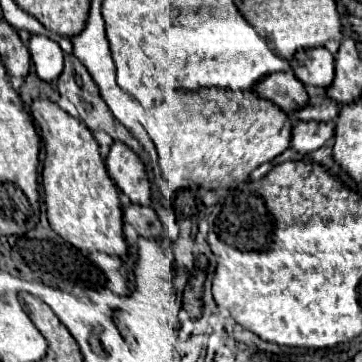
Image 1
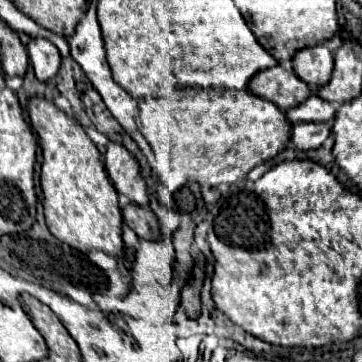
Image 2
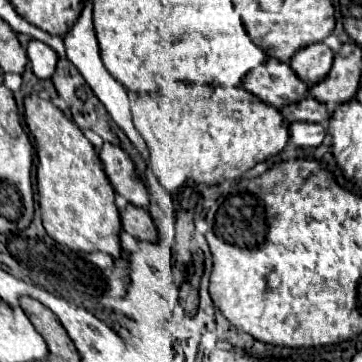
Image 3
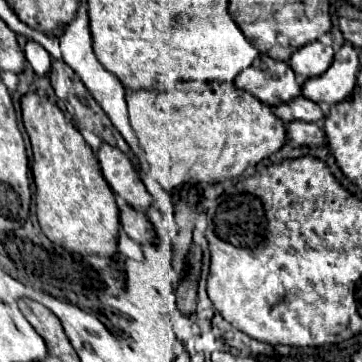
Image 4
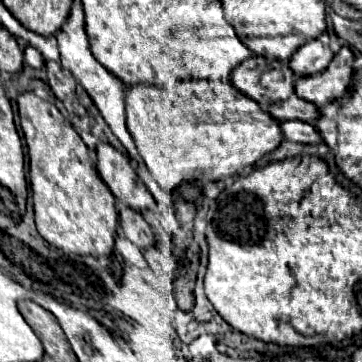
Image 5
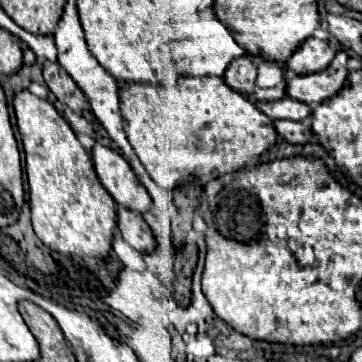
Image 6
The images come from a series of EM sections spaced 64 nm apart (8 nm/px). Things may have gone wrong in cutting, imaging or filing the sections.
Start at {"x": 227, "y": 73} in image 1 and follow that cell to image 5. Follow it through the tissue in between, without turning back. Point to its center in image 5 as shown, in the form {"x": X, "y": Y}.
{"x": 162, "y": 20}

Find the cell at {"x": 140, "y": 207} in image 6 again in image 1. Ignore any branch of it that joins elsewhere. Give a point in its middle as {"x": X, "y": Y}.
{"x": 125, "y": 168}

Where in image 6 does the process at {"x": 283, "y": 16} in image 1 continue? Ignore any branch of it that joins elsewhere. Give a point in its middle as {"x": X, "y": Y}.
{"x": 270, "y": 12}

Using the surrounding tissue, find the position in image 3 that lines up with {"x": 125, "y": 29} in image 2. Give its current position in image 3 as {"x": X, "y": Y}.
{"x": 125, "y": 29}

